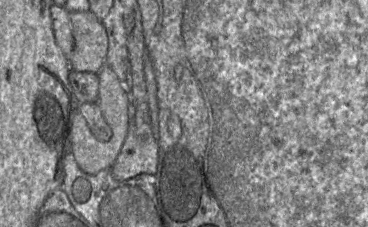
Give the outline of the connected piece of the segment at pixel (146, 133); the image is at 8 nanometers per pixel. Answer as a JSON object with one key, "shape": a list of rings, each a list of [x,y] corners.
{"shape":[[[129,96],[129,125],[119,155],[110,171],[116,181],[126,181],[141,174],[156,176],[158,168],[158,137],[151,126],[147,110],[135,112]]]}

